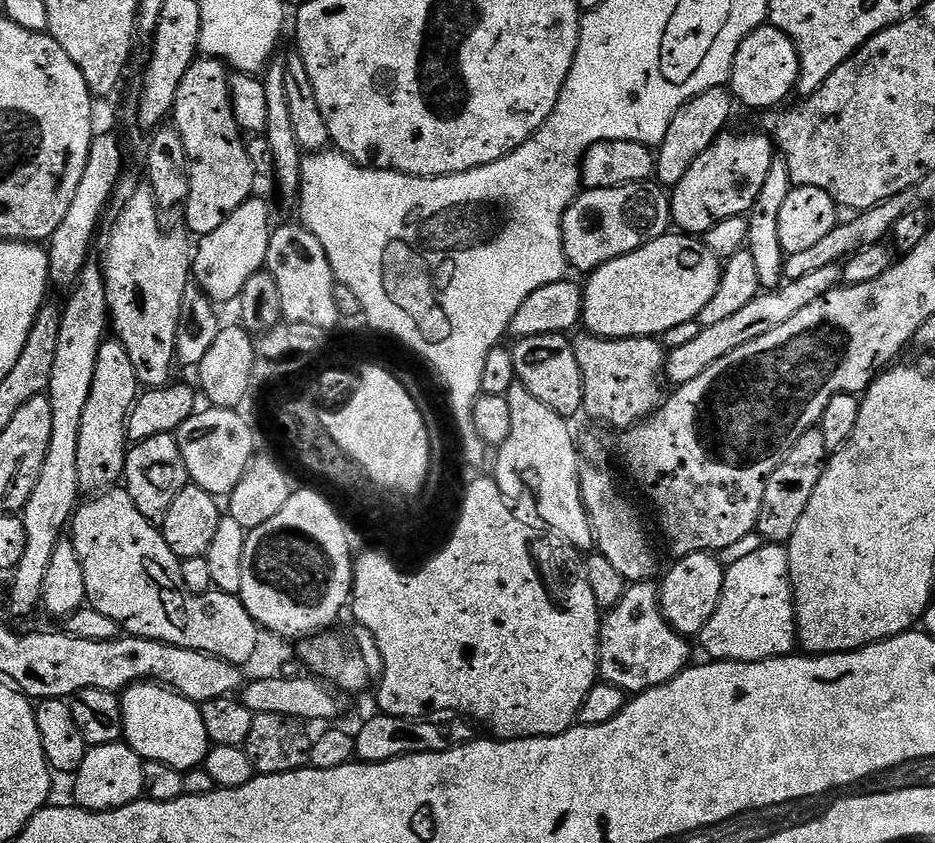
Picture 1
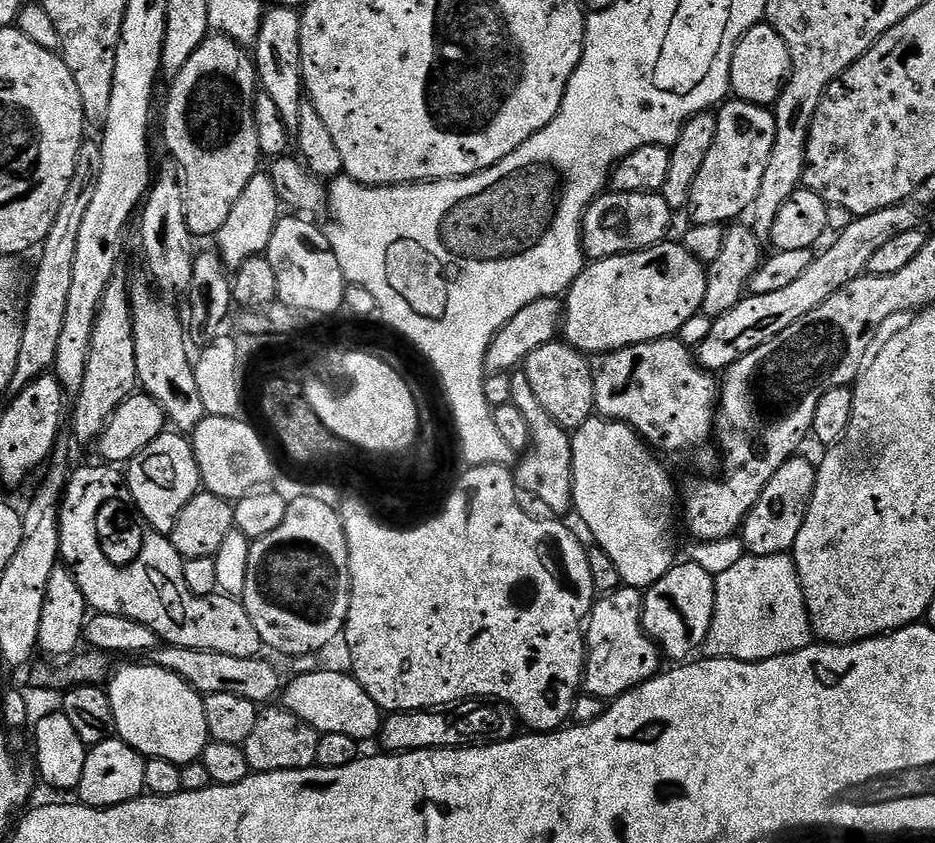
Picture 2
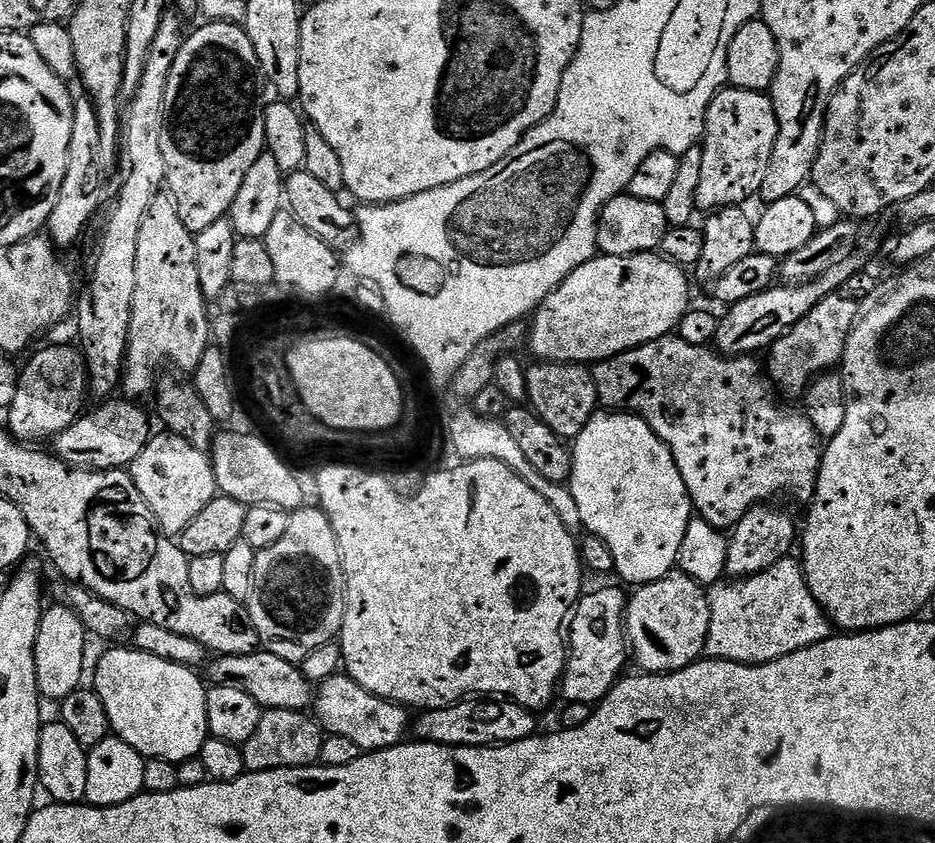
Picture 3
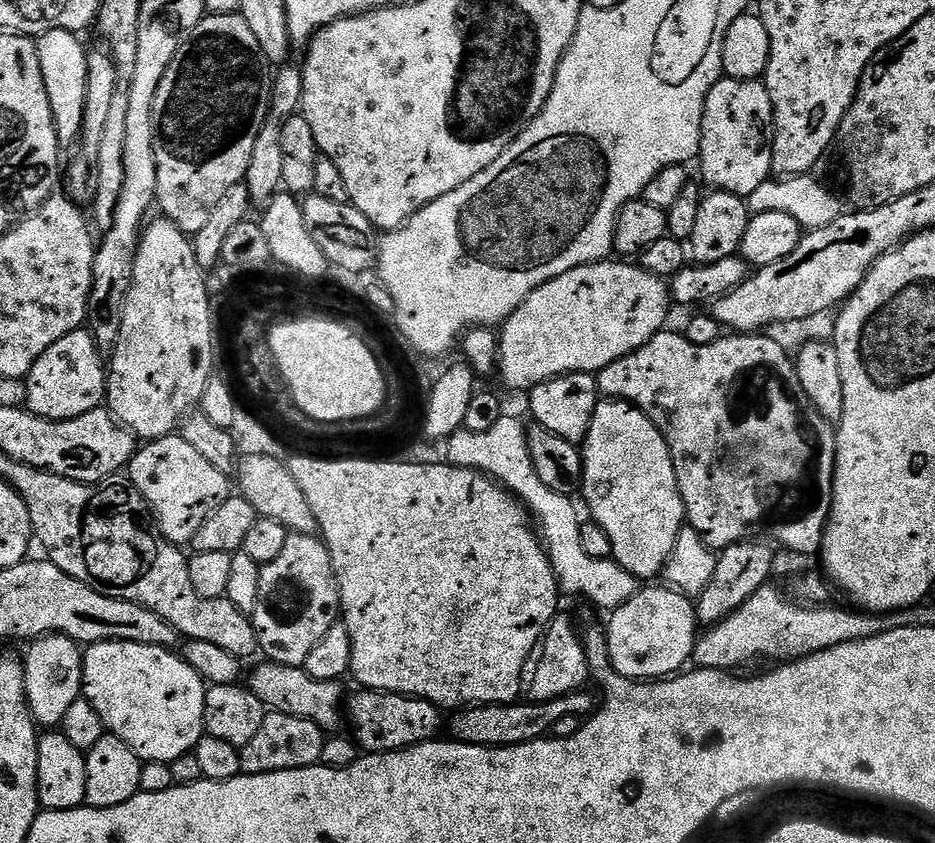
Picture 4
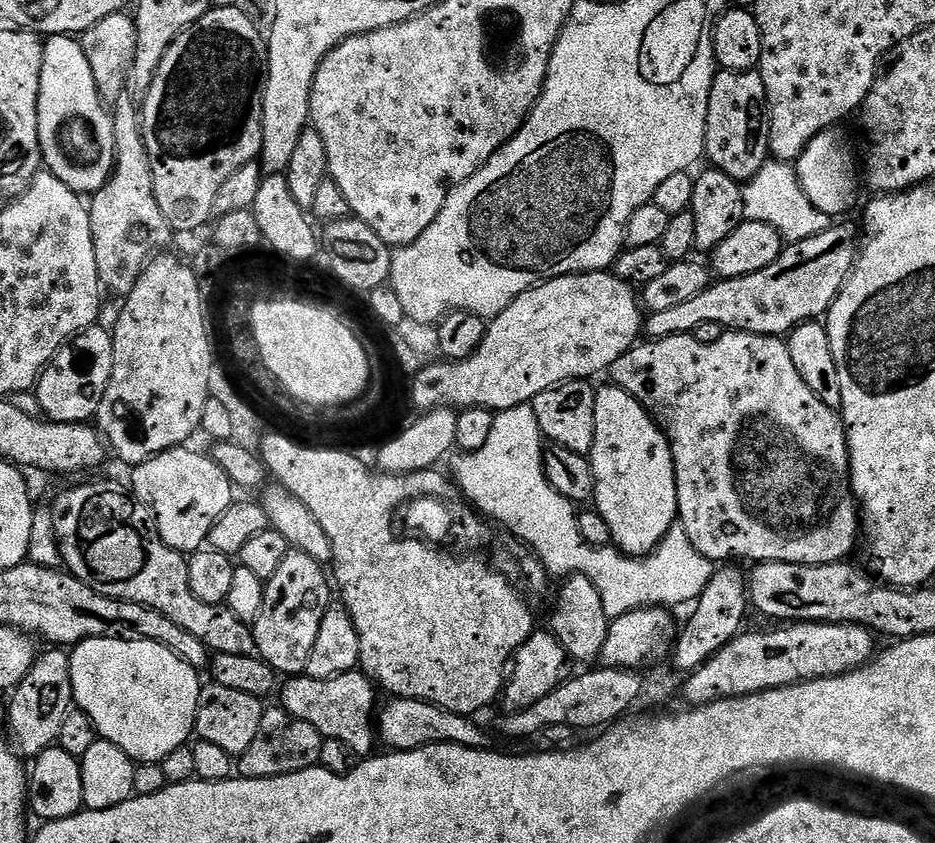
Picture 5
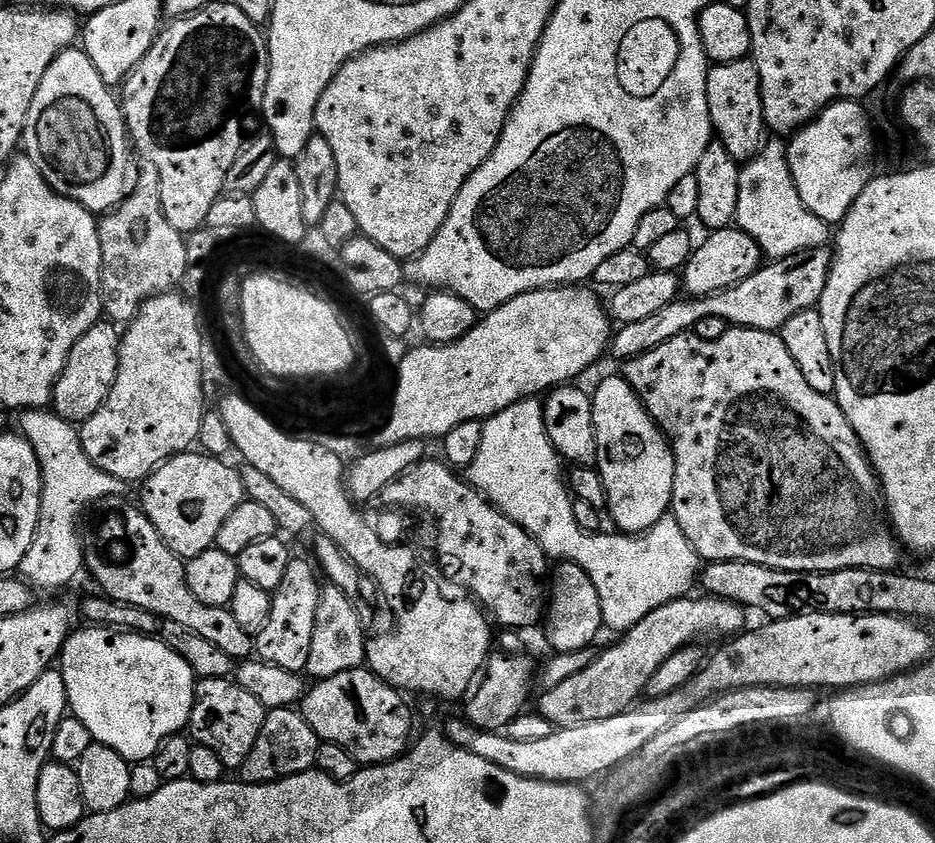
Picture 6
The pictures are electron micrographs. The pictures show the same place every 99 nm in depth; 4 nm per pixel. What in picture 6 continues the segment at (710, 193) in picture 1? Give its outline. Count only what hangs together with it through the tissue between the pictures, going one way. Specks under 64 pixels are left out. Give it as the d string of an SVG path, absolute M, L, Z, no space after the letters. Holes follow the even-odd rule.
M749 58L709 67L706 98L715 139L726 146L726 150L737 162L753 160L766 143L762 86L756 63Z

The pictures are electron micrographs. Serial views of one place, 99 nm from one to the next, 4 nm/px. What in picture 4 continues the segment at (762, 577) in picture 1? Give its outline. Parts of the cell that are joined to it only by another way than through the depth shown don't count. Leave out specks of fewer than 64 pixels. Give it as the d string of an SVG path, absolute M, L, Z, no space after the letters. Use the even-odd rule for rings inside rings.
M767 584L758 589L754 595L746 600L734 612L726 617L723 622L713 625L704 635L697 639L696 649L692 652L692 662L695 667L706 669L718 669L720 671L731 671L740 664L746 664L758 658L778 658L777 660L799 659L810 653L820 652L823 649L842 646L842 642L854 642L874 638L883 632L898 630L905 627L905 617L899 612L887 614L865 614L860 610L847 612L844 608L832 608L833 606L805 606L801 603L786 600L773 585Z

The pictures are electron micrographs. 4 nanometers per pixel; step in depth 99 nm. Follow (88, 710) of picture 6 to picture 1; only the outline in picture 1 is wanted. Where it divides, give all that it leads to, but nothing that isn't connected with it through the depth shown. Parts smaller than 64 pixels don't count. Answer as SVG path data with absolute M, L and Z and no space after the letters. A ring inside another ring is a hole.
M151 682L131 684L129 688L124 689L120 696L120 705L124 719L124 740L128 747L139 754L141 760L166 762L166 766L174 766L183 773L191 772L192 769L203 765L204 759L208 757L210 741L206 734L206 722L202 722L200 705L190 702L185 696L179 696L163 684Z

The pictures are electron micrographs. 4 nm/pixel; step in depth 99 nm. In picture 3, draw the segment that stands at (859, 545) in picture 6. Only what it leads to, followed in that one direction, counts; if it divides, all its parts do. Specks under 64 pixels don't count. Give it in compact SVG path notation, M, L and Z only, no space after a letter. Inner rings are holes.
M673 334L663 336L654 342L646 342L637 348L626 350L609 360L602 360L591 369L596 387L596 399L605 409L613 412L630 412L634 416L641 416L658 434L661 442L674 454L674 462L678 466L678 474L682 474L682 482L686 482L688 496L692 500L693 509L698 513L699 519L710 522L710 526L721 530L731 530L736 527L736 523L746 515L751 508L763 505L771 496L776 496L779 492L785 492L788 496L793 496L796 500L811 501L816 492L816 479L820 473L820 457L822 455L822 438L810 426L807 416L803 411L791 412L788 408L783 408L779 404L777 393L773 385L766 379L765 373L755 364L752 356L721 356L719 352L711 347L690 346L690 342L680 339L679 335Z

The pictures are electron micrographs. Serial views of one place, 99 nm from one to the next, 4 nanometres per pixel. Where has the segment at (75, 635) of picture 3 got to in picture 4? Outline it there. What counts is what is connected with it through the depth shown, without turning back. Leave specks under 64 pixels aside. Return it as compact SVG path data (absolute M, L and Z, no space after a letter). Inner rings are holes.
M60 632L33 640L27 648L28 653L23 653L22 659L26 678L26 698L32 717L37 725L59 726L66 709L81 699L84 687L84 652L81 645Z

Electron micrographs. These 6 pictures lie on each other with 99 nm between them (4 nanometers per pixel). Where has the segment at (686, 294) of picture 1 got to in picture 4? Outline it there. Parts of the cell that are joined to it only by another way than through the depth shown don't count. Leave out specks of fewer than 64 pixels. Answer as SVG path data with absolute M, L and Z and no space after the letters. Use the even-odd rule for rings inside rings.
M616 258L598 264L578 266L534 290L504 321L498 332L500 362L498 370L504 384L521 394L555 376L571 372L598 374L610 362L618 362L626 354L646 346L665 327L670 305L670 288L661 277L650 274L636 262L621 262Z

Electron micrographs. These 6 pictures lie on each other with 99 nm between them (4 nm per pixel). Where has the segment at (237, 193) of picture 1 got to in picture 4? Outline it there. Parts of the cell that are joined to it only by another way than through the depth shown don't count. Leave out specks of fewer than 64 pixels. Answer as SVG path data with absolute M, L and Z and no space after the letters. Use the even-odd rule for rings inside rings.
M235 11L221 16L205 15L198 26L182 42L178 54L174 54L174 62L170 62L170 70L166 70L166 78L162 78L162 86L158 86L158 95L154 98L154 158L158 162L158 190L156 191L156 204L161 208L163 215L176 223L183 232L195 234L206 226L210 214L214 214L222 198L234 190L234 186L244 183L244 175L250 166L250 154L254 154L254 138L264 128L264 122L270 115L270 80L264 77L260 69L261 61L264 60L262 46L258 46L258 38L254 38L250 26Z

